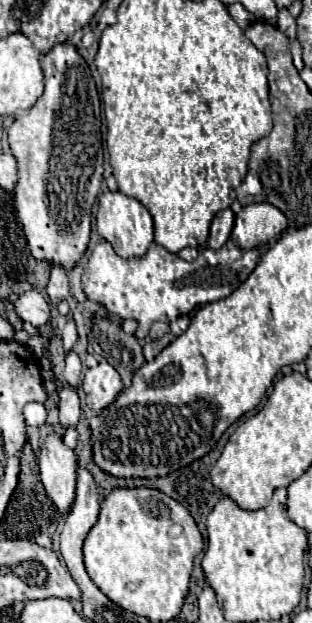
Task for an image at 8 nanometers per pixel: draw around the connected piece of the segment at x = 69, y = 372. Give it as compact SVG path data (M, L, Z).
M70 350L68 356L66 356L66 368L64 368L64 374L66 374L66 380L68 380L70 386L76 384L76 388L78 388L78 384L80 384L80 368L82 368L82 362L80 362L78 354L74 350Z

